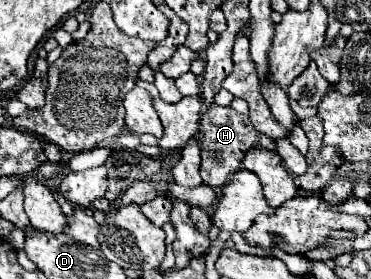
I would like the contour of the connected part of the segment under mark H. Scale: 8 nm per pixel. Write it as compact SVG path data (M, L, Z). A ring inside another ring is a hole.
M214 104L212 108L208 108L202 114L200 126L202 126L202 142L200 142L202 166L200 166L200 174L202 174L204 184L218 190L218 188L226 186L226 182L230 180L230 176L234 176L234 172L240 170L242 156L250 148L262 148L262 142L260 142L262 134L254 126L250 126L248 116L238 114L230 106L224 108L224 106L218 106L218 104Z

